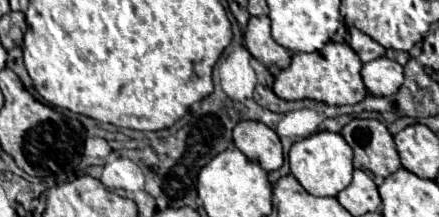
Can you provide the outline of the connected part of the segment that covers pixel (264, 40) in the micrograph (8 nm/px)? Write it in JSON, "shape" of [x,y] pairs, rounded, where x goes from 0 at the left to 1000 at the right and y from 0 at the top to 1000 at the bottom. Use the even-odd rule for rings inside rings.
{"shape":[[[608,74],[567,83],[567,111],[558,129],[558,221],[572,240],[576,267],[585,267],[608,313],[626,304],[626,313],[645,323],[663,286],[663,240],[654,221],[636,212],[617,175],[617,129],[613,129]]]}

